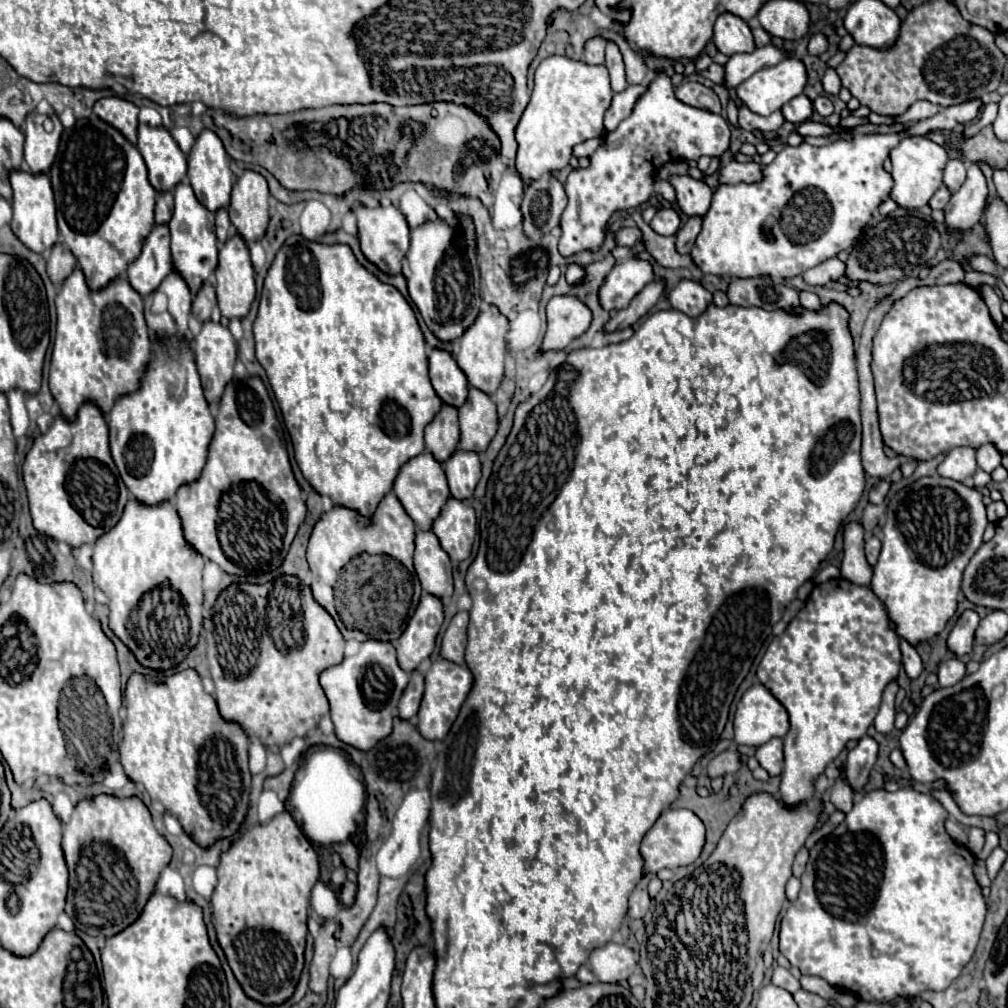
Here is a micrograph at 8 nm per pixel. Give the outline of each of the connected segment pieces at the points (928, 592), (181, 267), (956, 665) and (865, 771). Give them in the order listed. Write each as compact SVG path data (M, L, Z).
M941 475L917 479L889 499L887 523L883 527L883 549L873 569L871 591L885 605L889 619L895 623L895 633L901 639L917 645L929 641L945 629L957 609L961 573L969 563L969 557L979 549L987 525L989 519L985 515L981 493Z
M181 183L173 191L175 197L175 211L169 223L171 229L171 257L173 269L183 277L189 291L193 295L199 293L203 283L215 273L217 257L219 257L219 243L215 237L215 215L209 213L193 195L189 183Z
M957 657L939 663L939 687L951 687L965 677L965 663Z
M863 737L859 745L849 751L845 775L855 793L867 785L875 759L877 759L877 743L871 737Z

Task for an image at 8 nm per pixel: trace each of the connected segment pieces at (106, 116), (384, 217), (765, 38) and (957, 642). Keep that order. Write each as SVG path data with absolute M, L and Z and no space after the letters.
M109 97L109 99L97 101L93 111L95 111L95 115L101 121L105 121L105 123L113 125L117 131L121 131L123 137L129 143L133 143L133 145L137 143L137 127L139 127L137 115L139 115L139 107L135 107L129 101Z
M395 205L377 207L377 209L361 207L357 211L357 225L359 225L359 243L361 243L363 255L375 267L379 267L383 273L399 275L401 273L401 261L405 259L405 255L409 251L409 235L411 235L411 229L409 229L405 217L399 213L399 209Z
M753 19L753 21L749 23L749 27L751 27L751 31L753 31L753 37L755 37L755 45L757 45L757 47L765 47L765 45L771 43L771 35L761 27L761 23L759 23L757 19Z
M967 609L959 617L957 625L953 627L953 631L949 633L949 639L947 639L947 647L949 647L949 651L953 655L965 657L965 655L971 653L971 649L973 649L973 635L975 635L977 625L979 625L979 617L971 609Z

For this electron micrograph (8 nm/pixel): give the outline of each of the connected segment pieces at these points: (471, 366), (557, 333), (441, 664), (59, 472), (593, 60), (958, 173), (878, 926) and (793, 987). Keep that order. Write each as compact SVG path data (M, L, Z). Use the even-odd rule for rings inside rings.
M489 307L487 311L481 311L477 321L463 333L459 339L459 353L457 363L461 371L465 373L471 387L477 387L479 391L493 395L503 379L503 367L505 367L505 335L509 331L509 321L497 313L497 309Z
M553 297L547 305L547 333L543 351L563 349L591 325L591 311L575 297Z
M445 659L433 661L431 669L425 675L425 693L423 693L419 713L417 713L419 733L429 741L443 741L445 735L449 733L453 721L457 719L457 713L459 713L465 697L469 695L471 687L473 687L473 675L469 673L469 669L465 665L453 665L451 661L445 661Z
M91 403L81 405L73 423L57 417L49 431L35 439L23 463L23 483L29 497L33 527L43 535L51 537L53 541L63 541L69 547L81 547L87 543L93 545L101 535L111 531L119 523L129 499L129 491L125 489L125 483L121 481L109 453L107 421L101 411Z
M595 37L585 45L583 61L587 65L603 65L605 63L605 41L601 37Z
M953 159L947 163L945 167L945 175L943 175L943 183L945 187L955 193L963 183L965 183L965 173L967 173L967 165L961 159Z
M877 789L867 793L859 803L853 805L853 809L847 813L845 821L835 827L831 835L817 841L815 847L809 851L809 861L805 867L805 873L801 875L801 891L795 903L789 905L785 917L781 919L781 931L779 931L779 949L789 959L791 965L799 967L803 975L817 975L825 979L829 985L845 989L855 993L861 1001L869 1003L891 1003L899 997L915 997L927 989L931 991L943 991L951 985L953 979L959 977L963 967L971 961L975 947L979 943L979 933L985 921L985 897L981 893L981 887L973 875L973 863L975 857L965 847L959 847L951 841L951 837L945 833L943 821L947 819L947 811L941 807L939 801L935 801L931 795L913 791L913 789L899 789L895 793L889 793L885 789Z
M777 965L775 971L773 971L773 985L783 987L783 989L787 989L789 993L795 993L795 991L801 989L799 981L797 981L787 969L783 969L783 967L779 967L779 965Z

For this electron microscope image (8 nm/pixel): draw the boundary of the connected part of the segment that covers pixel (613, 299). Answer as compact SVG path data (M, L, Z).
M625 259L617 263L599 289L599 303L605 311L627 309L631 299L653 281L653 269L649 261Z

